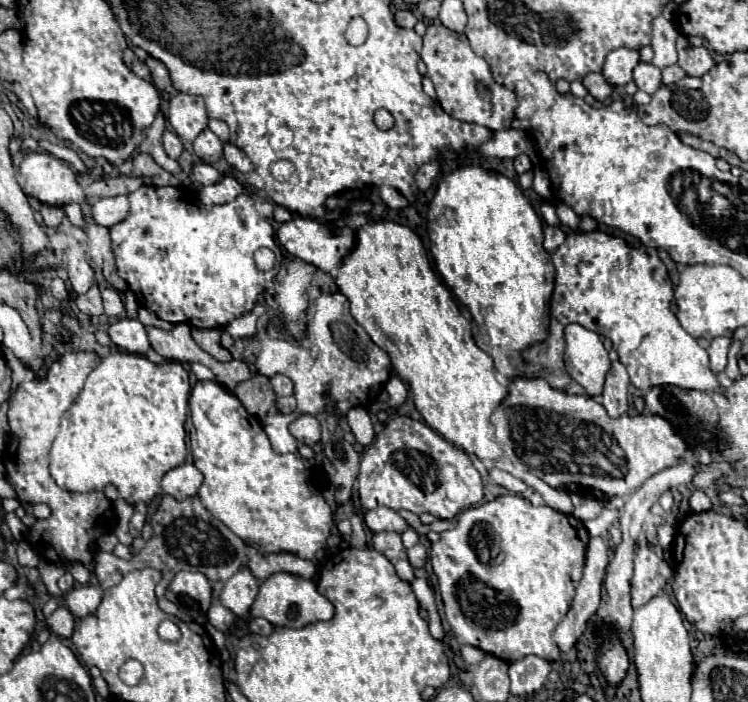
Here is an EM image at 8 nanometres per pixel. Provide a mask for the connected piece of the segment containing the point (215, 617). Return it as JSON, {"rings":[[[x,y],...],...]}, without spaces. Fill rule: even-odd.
{"rings":[[[213,603],[207,617],[209,617],[209,623],[219,631],[229,631],[233,627],[233,623],[237,621],[235,613],[229,611],[227,607],[223,607],[221,603]]]}

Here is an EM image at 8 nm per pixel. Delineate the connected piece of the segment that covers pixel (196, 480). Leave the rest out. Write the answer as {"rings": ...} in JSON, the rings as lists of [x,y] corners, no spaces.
{"rings":[[[183,463],[175,469],[171,469],[163,477],[163,493],[171,495],[177,501],[183,501],[187,497],[197,495],[201,483],[203,483],[203,477],[197,471],[197,467],[193,463]]]}

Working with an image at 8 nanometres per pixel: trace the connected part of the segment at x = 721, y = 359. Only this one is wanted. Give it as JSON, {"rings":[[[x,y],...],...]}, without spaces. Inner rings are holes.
{"rings":[[[717,337],[711,341],[709,347],[709,359],[711,359],[711,369],[713,373],[721,373],[727,365],[727,351],[729,351],[731,339],[729,337]]]}

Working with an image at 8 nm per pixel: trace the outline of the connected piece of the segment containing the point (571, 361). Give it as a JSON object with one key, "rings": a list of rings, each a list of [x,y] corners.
{"rings":[[[581,325],[565,327],[564,362],[569,377],[585,389],[589,397],[603,393],[605,375],[611,367],[601,337]]]}

